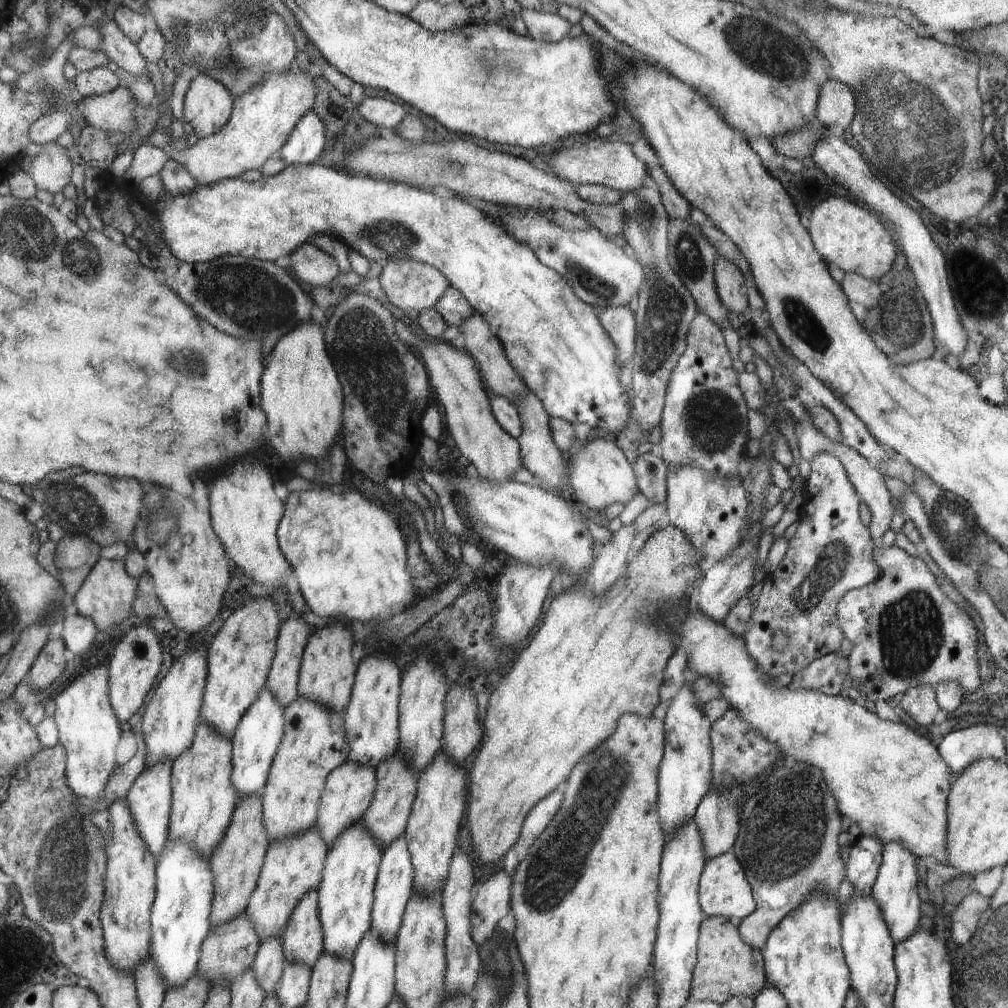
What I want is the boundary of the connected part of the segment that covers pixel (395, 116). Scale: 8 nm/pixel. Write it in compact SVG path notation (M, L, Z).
M366 97L358 105L362 118L375 127L396 129L406 116L406 108L390 98Z

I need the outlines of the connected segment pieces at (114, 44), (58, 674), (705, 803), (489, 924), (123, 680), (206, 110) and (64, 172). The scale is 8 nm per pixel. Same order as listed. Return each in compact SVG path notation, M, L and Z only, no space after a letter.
M110 20L96 28L104 34L104 51L114 62L138 78L150 76L150 61L142 54L138 44L122 30L118 21Z
M65 638L50 641L29 674L30 687L39 693L50 688L66 674L69 660L69 647Z
M732 786L728 790L711 787L709 794L702 799L694 818L698 828L704 835L705 848L708 858L712 859L724 855L732 846L738 832L738 816L736 816L736 802L730 798L728 792L738 790Z
M503 871L492 875L488 880L481 884L478 890L476 902L473 904L473 913L471 916L472 934L481 952L481 946L484 945L496 932L497 925L511 909L511 884L512 875Z
M152 626L132 628L117 645L110 663L110 697L113 708L122 724L128 723L137 712L146 704L148 692L156 686L158 676L162 674L165 665L165 646L161 637L153 630Z
M198 75L185 96L185 120L190 122L200 139L222 132L233 119L236 97L222 81L208 75Z
M58 142L44 144L42 152L32 157L28 174L34 177L37 186L53 195L65 192L74 178L74 162L68 155L70 148L61 146Z

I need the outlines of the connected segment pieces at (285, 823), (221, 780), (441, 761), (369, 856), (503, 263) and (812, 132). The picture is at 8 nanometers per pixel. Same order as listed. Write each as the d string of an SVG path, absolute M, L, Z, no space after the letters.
M298 698L290 706L285 707L286 720L284 721L285 737L273 761L272 770L269 772L268 782L262 794L264 806L263 817L269 828L269 842L276 842L288 836L298 836L300 832L306 832L317 822L317 816L322 806L322 795L325 792L325 783L329 775L348 762L349 740L344 730L344 714L334 713L325 705L314 703L306 698Z
M202 721L193 748L173 764L174 814L169 840L190 840L210 858L217 852L233 823L239 800L234 784L233 751L232 739Z
M439 751L429 767L420 774L417 796L413 802L412 814L404 838L409 842L409 852L415 870L413 876L413 893L416 895L436 895L445 887L444 880L448 871L450 858L454 857L456 838L460 822L464 818L464 786L466 780L462 770L452 766L450 756Z
M362 820L342 832L329 847L324 874L318 887L321 924L325 930L325 950L342 958L352 958L361 940L372 927L373 900L376 894L377 875L385 845Z
M324 163L320 165L290 164L273 177L262 176L262 178L254 182L244 180L240 176L238 178L222 180L222 182L212 184L212 186L199 184L198 190L194 194L174 196L173 193L170 193L169 195L162 204L153 204L151 210L153 213L156 213L158 220L160 220L162 234L166 238L166 242L170 244L172 252L180 260L189 263L212 262L217 258L228 255L243 256L274 263L278 258L282 258L286 254L292 255L298 247L301 247L304 243L308 243L309 239L315 234L318 235L322 232L322 234L328 234L330 238L338 238L338 240L345 243L352 250L356 250L358 254L361 254L370 262L378 261L384 264L390 262L390 260L414 260L421 261L423 264L432 265L433 268L440 270L448 278L449 285L460 290L461 294L466 297L466 300L473 305L473 309L489 322L490 328L504 346L504 351L508 355L510 364L517 369L522 380L525 380L525 383L528 385L528 390L532 390L538 396L540 402L544 405L544 410L546 410L551 418L562 418L562 420L566 420L566 422L570 422L570 424L575 426L580 423L587 424L592 429L598 428L598 430L604 430L611 437L617 432L622 432L628 423L629 402L626 402L626 388L622 386L620 378L621 363L618 364L616 362L616 346L614 346L612 338L606 334L606 330L602 328L602 324L598 320L598 314L596 314L596 308L590 306L590 304L580 302L581 297L574 294L573 286L567 284L564 277L558 274L556 270L550 269L547 265L543 265L541 261L538 261L535 251L529 245L518 242L516 238L506 233L500 225L496 225L490 221L486 212L482 208L478 208L473 202L467 203L465 200L456 196L438 196L438 194L428 192L426 189L419 189L418 187L411 187L402 183L395 183L394 181L384 182L382 179L354 176L353 174L347 174L345 170L339 169L334 164L328 166L328 164Z
M817 119L809 128L787 133L772 142L778 154L794 159L804 159L813 156L813 148L823 138L827 130Z

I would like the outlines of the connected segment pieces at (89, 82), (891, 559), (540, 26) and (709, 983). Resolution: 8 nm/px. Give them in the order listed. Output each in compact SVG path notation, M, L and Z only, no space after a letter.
M108 67L96 68L78 72L76 77L77 88L84 96L106 95L120 88L121 76Z
M891 545L889 547L879 546L873 552L875 561L880 566L880 575L873 583L867 584L865 587L858 588L854 592L850 592L850 596L846 596L846 600L842 600L842 608L837 608L837 620L841 628L844 628L846 638L852 642L852 650L848 658L849 673L854 682L859 686L862 695L868 700L876 702L877 700L885 700L888 702L899 699L907 691L923 685L930 686L935 689L938 684L946 682L957 683L965 693L974 693L974 690L980 686L980 676L978 676L978 640L976 640L976 626L974 626L973 618L966 614L967 610L957 606L944 595L944 592L938 588L934 574L930 574L930 570L926 568L926 564L920 558L914 558L914 555L906 554L899 546Z
M541 8L535 10L523 9L519 15L520 26L527 36L537 40L559 42L569 35L570 22L552 12L542 12Z
M719 915L704 917L697 944L697 967L693 971L692 998L713 1001L722 1006L726 999L749 997L756 999L768 978L764 970L764 954L740 938L740 930L729 919Z

